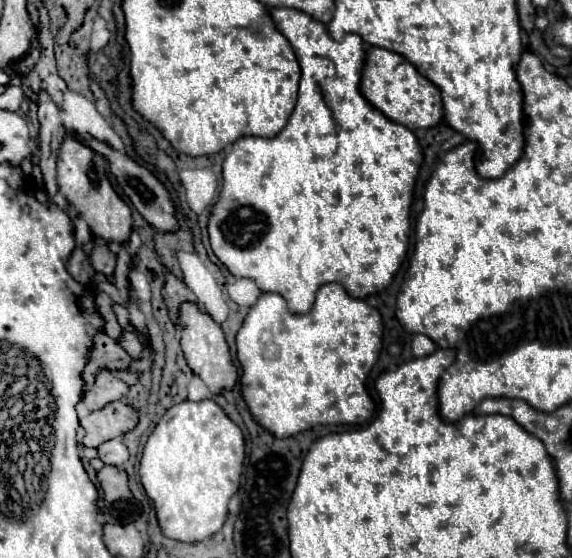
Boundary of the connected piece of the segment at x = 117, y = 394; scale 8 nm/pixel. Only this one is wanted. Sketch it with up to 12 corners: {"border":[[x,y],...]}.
{"border":[[109,370],[95,374],[95,384],[83,392],[81,402],[99,410],[121,400],[129,386]]}

